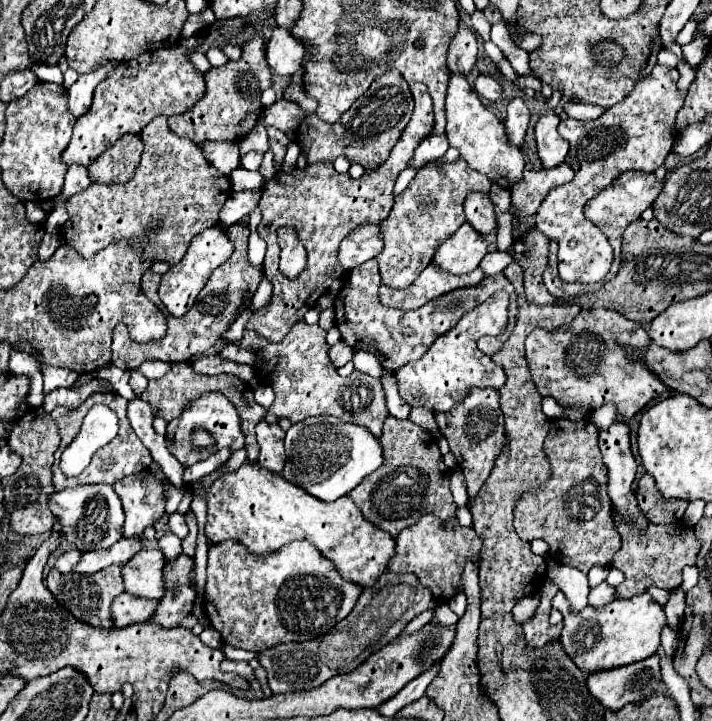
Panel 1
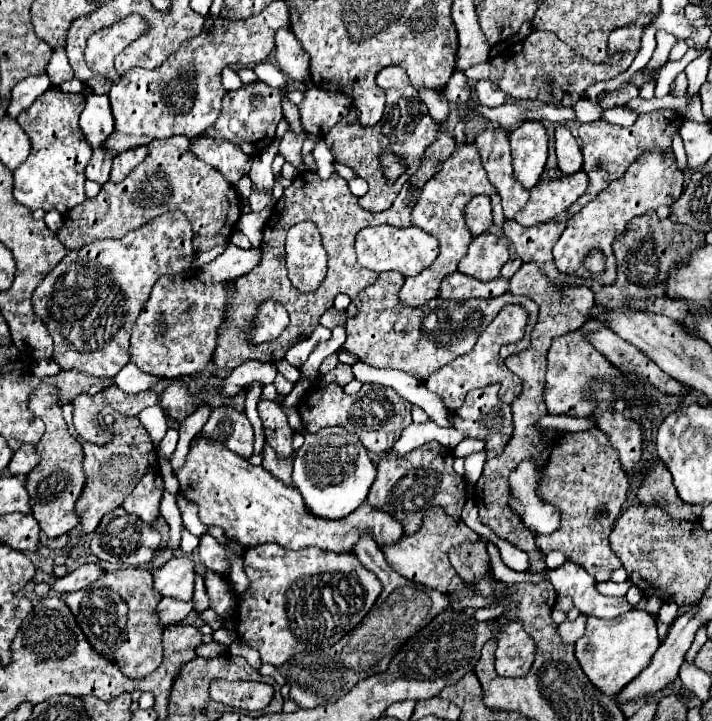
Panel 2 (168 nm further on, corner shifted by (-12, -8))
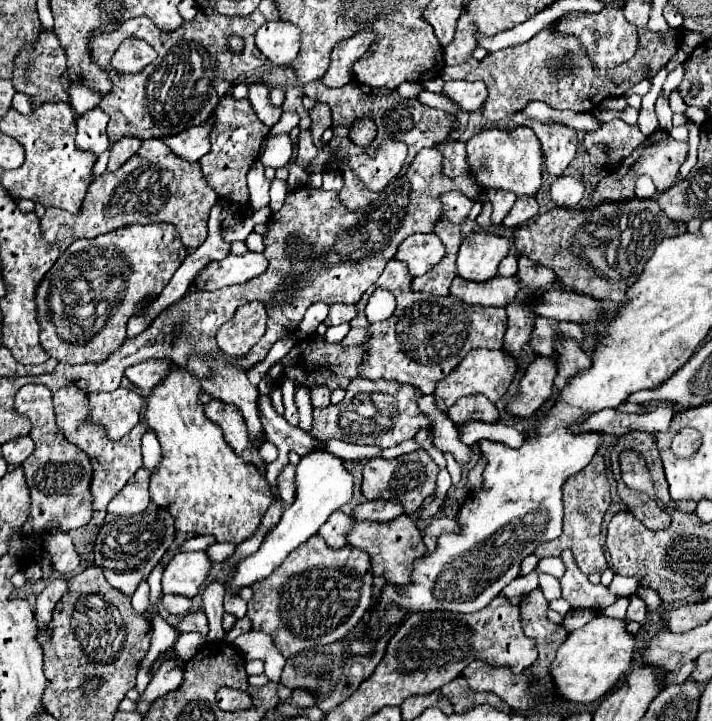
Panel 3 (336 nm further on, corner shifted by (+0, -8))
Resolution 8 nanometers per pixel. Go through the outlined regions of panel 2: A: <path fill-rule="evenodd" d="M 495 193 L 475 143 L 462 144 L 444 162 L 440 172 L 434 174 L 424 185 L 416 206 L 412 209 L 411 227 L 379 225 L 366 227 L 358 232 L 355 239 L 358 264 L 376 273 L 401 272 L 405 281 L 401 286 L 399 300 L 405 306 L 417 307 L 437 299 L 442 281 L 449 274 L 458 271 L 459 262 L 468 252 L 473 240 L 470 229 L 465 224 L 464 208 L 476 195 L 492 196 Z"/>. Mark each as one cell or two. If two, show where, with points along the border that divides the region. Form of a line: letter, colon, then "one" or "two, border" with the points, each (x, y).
A: two, border (413, 225), (431, 233), (439, 242), (439, 251), (428, 267), (415, 275), (405, 277)

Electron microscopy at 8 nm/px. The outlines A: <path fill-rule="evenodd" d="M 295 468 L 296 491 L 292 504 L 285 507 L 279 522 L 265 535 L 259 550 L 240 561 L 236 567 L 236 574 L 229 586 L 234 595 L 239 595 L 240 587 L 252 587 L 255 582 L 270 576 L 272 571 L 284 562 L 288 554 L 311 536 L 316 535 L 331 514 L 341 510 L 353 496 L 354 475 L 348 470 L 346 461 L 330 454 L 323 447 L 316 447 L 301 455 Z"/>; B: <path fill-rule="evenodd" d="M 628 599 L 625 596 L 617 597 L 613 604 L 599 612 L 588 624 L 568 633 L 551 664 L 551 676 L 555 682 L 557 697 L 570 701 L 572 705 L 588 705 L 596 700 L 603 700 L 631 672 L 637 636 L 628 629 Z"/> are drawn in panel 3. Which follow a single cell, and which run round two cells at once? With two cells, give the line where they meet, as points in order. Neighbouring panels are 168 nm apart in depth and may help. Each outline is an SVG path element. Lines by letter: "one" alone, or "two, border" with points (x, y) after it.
A: one
B: two, border (598, 614), (612, 617), (625, 619)

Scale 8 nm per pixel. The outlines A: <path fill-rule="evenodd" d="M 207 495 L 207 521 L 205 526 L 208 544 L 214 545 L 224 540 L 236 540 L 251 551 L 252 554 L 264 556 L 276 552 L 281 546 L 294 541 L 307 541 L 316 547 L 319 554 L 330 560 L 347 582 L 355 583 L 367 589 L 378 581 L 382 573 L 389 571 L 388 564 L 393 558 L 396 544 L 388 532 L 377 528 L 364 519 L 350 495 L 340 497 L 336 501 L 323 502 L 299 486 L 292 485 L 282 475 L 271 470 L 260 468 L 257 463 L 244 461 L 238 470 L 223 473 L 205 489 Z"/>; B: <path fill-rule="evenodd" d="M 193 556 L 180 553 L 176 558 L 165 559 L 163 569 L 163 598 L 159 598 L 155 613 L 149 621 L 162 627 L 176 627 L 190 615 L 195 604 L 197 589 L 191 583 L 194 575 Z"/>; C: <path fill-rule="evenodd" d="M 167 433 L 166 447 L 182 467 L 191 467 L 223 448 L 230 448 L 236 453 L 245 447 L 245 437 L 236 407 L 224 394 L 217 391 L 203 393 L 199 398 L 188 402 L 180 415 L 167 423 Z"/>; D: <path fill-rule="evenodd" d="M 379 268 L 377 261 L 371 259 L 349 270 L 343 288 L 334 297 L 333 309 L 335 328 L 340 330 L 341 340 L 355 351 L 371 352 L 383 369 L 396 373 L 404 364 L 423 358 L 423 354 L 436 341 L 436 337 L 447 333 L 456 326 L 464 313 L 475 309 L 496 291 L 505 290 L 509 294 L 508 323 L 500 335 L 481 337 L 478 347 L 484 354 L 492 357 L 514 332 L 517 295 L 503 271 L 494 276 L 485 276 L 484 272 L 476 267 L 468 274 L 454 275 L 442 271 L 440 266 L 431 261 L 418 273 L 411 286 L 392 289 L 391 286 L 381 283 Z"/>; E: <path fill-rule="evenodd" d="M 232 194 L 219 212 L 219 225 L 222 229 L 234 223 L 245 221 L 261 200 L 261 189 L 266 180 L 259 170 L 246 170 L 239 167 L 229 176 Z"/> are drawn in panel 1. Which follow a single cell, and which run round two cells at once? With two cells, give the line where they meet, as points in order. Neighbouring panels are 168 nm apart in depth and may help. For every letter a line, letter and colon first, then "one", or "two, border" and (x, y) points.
A: one
B: one
C: one
D: two, border (485, 277), (476, 285), (452, 289), (408, 310), (384, 305), (378, 298), (381, 283)
E: two, border (260, 190), (254, 188), (233, 191)

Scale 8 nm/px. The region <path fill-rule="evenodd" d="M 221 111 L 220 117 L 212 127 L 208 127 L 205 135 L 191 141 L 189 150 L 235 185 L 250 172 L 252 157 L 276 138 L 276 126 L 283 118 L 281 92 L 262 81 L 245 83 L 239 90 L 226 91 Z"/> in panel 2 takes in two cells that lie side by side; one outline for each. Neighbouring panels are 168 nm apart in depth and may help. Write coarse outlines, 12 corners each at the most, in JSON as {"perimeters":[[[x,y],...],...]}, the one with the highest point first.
{"perimeters":[[[262,81],[226,91],[205,135],[255,157],[276,138],[281,92]],[[201,135],[192,154],[235,185],[252,157],[228,140]]]}

